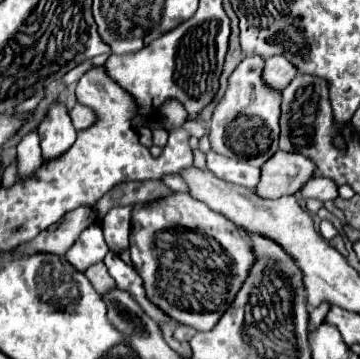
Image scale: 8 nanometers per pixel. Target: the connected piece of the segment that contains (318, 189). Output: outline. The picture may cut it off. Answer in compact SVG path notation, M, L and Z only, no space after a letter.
M315 177L301 189L303 199L337 199L337 185L327 177Z

